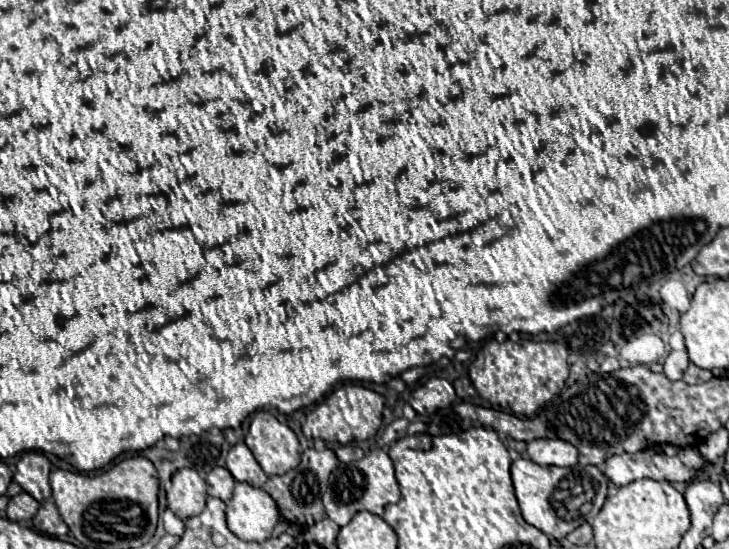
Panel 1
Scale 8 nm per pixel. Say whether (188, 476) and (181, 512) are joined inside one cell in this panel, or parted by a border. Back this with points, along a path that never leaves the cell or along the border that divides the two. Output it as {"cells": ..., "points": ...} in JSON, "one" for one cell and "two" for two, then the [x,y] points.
{"cells":"one","points":[[188,494]]}

